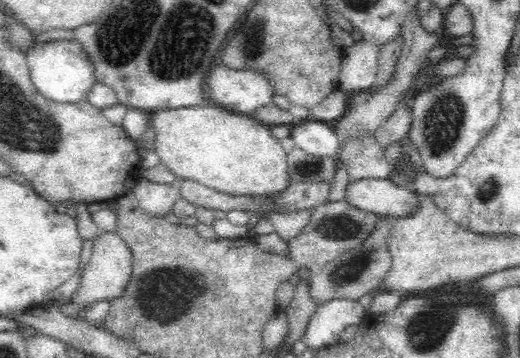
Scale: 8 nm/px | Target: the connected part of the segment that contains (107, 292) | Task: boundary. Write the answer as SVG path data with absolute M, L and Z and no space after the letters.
M98 232L94 240L92 254L88 263L82 269L81 278L70 302L91 305L98 300L114 300L122 296L126 290L132 272L132 253L126 243L117 235L117 232Z

